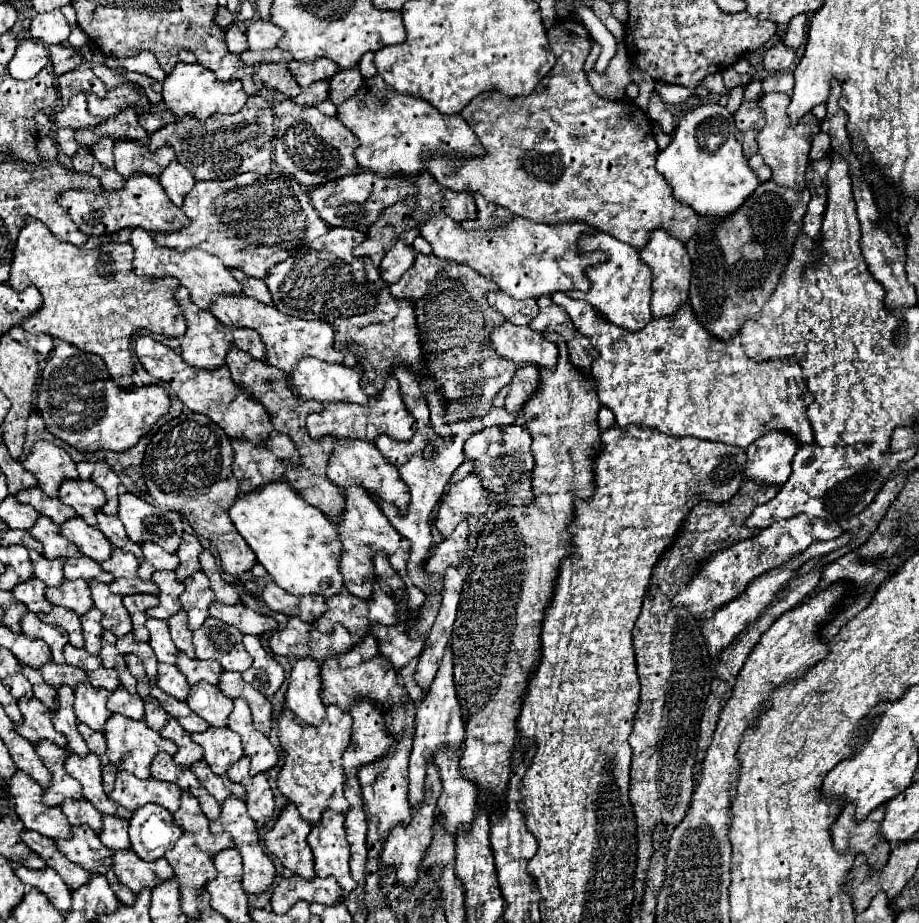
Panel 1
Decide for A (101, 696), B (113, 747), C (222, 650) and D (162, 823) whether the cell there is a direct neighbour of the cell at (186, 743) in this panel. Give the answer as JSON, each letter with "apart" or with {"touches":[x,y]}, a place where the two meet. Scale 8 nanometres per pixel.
{"A":"apart","B":{"touches":[170,740]},"C":"apart","D":"apart"}

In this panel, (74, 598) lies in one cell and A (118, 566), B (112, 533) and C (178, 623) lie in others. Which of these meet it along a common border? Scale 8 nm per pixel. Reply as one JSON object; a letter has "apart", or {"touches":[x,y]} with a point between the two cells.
{"A":"apart","B":"apart","C":"apart"}

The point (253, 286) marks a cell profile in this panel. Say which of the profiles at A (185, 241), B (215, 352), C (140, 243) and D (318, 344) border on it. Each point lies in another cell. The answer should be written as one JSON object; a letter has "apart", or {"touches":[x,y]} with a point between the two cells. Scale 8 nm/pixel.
{"A":{"touches":[247,274]},"B":"apart","C":{"touches":[237,280]},"D":{"touches":[256,299]}}

